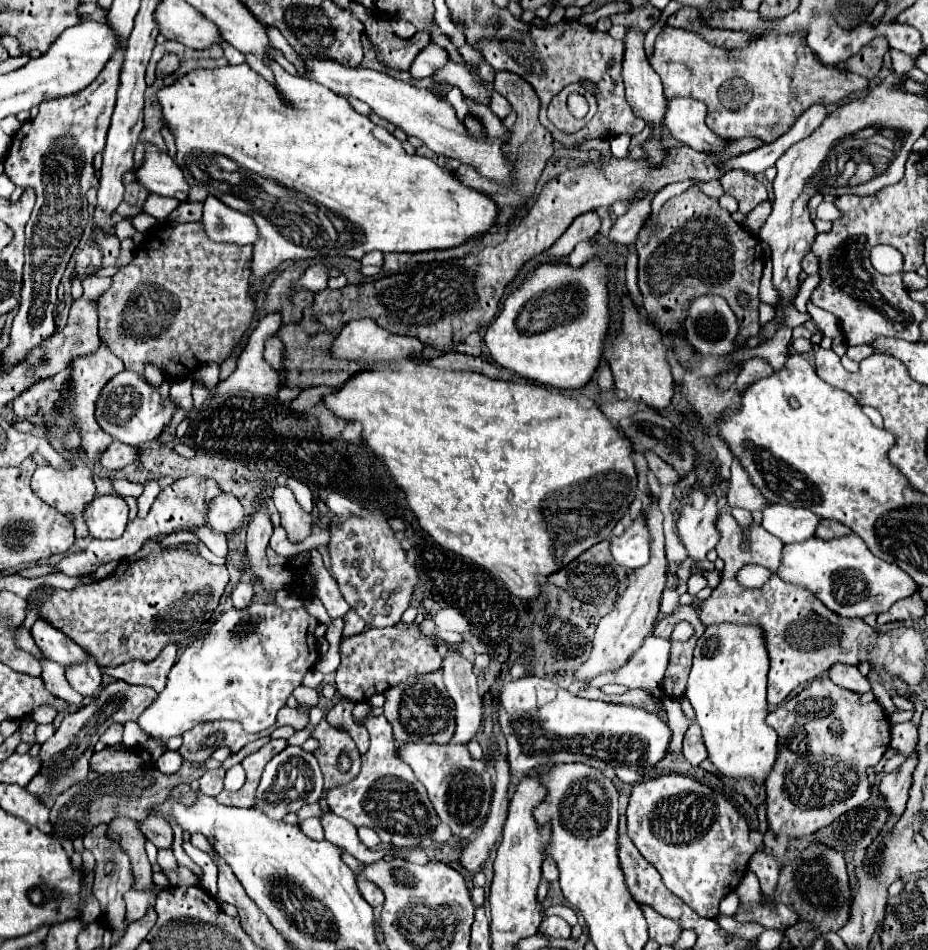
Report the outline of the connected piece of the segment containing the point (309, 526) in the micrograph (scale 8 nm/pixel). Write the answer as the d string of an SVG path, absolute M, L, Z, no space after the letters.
M277 483L273 487L271 501L281 515L281 527L287 531L291 543L299 543L313 533L315 525L311 521L311 515L297 505L293 491L285 483Z

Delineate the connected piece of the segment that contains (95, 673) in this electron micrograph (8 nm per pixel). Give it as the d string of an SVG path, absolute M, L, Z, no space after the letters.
M87 653L87 661L81 665L65 667L65 677L75 691L81 695L95 695L101 685L101 671L95 659Z

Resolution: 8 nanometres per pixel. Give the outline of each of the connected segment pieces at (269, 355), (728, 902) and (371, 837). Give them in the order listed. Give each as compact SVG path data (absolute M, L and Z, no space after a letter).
M271 335L267 341L265 341L265 353L263 353L263 359L275 369L275 371L283 371L285 369L285 363L283 363L283 341L279 339L279 335Z
M729 893L723 901L721 901L721 907L719 907L719 913L725 913L725 915L733 915L737 911L737 905L739 905L739 897L737 893Z
M361 827L361 829L359 829L359 839L361 839L361 841L363 841L363 845L365 845L365 847L369 847L369 849L375 849L375 847L381 843L379 835L377 835L375 831L367 829L367 827Z

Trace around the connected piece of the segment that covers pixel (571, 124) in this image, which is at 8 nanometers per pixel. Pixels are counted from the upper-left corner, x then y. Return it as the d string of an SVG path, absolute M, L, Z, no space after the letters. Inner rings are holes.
M567 85L567 87L559 91L556 98L553 97L551 103L549 103L549 121L551 121L555 127L559 127L561 131L565 131L565 133L575 133L575 131L579 131L581 127L585 127L596 112L596 98L592 93L587 92L587 89L585 89L583 85ZM571 93L580 93L588 99L589 112L583 119L575 119L575 117L569 113L569 109L567 109L567 97L571 95Z

